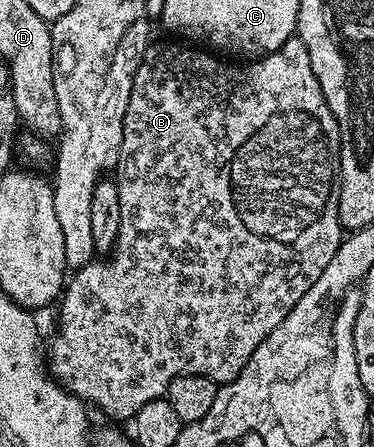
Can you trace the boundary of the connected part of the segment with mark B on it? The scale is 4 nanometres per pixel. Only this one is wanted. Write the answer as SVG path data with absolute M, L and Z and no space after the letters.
M293 34L293 35L292 35L292 36L291 36L291 38L290 38L290 39L289 39L289 40L287 40L287 41L286 41L286 42L285 42L285 43L284 43L284 44L283 44L283 45L282 45L282 47L280 47L280 48L279 48L279 49L278 49L278 50L274 50L274 51L273 51L273 52L271 52L271 54L269 54L269 55L268 55L268 56L262 56L262 57L259 57L259 58L256 58L256 59L253 59L253 60L252 60L252 61L251 61L251 62L229 62L229 61L228 61L228 60L227 60L227 59L224 59L224 58L221 58L221 57L220 57L220 56L219 56L219 55L216 55L216 54L213 54L213 53L212 53L212 52L211 52L211 51L208 51L208 50L201 50L201 49L200 49L200 48L199 48L199 47L196 47L196 46L185 46L185 45L184 45L184 44L183 44L183 43L180 43L180 42L172 42L172 43L176 43L176 44L156 44L156 43L153 43L153 44L152 44L152 45L151 45L151 46L149 46L149 48L148 48L148 49L147 49L147 50L145 50L145 52L144 52L144 54L143 54L143 59L141 59L141 61L140 61L140 65L139 65L139 66L138 66L138 70L137 70L137 71L136 71L136 73L135 73L135 74L134 74L134 82L133 82L133 83L132 83L132 89L131 89L131 90L130 90L130 102L129 102L129 103L128 103L128 105L127 105L127 106L126 106L126 118L125 118L125 119L124 119L124 133L123 133L123 134L122 134L122 146L121 146L121 147L120 147L120 160L119 160L119 162L117 162L117 163L116 163L116 167L115 167L115 169L114 169L114 179L115 179L115 182L116 182L116 185L117 185L117 186L118 186L118 199L119 199L119 201L121 201L121 202L122 202L122 226L118 226L118 242L117 242L117 243L116 243L116 245L115 245L115 246L113 246L113 247L112 247L112 250L111 250L111 253L110 253L110 255L109 255L109 256L108 256L108 257L107 257L107 258L96 258L96 259L93 259L93 261L92 261L92 263L91 263L91 264L87 264L87 266L86 266L86 267L85 267L85 268L78 268L78 269L75 269L75 271L73 271L73 272L72 272L72 273L71 273L71 276L70 276L70 279L69 279L69 280L68 280L68 281L67 281L67 283L65 283L65 286L64 286L64 291L63 291L63 293L62 293L62 295L61 295L61 297L60 297L60 299L59 299L59 301L58 301L58 309L59 309L59 308L60 308L60 325L58 325L58 326L57 326L57 328L56 328L56 337L54 337L54 338L53 338L53 340L52 340L52 345L50 345L50 346L49 346L49 348L48 348L48 345L47 345L47 348L46 348L46 367L47 367L47 369L48 369L48 371L49 371L49 372L51 372L51 373L52 373L52 378L53 378L53 380L55 380L55 381L56 381L56 383L58 383L58 384L60 384L60 385L61 385L61 386L63 386L63 388L65 388L65 390L66 390L66 391L67 391L67 392L73 392L73 394L74 394L74 395L76 395L76 396L77 396L77 397L78 397L78 399L80 399L80 400L83 400L83 401L85 401L85 402L87 402L87 403L88 403L88 404L89 404L89 405L91 405L91 407L92 407L92 408L93 408L93 409L95 409L95 408L94 408L94 407L96 407L96 408L101 408L101 410L102 410L102 411L104 411L104 412L105 412L105 414L106 414L106 415L108 415L108 416L113 416L113 418L114 418L114 419L116 419L116 420L124 420L124 422L128 422L128 421L131 421L131 418L132 418L132 416L133 416L133 415L134 415L134 414L138 414L138 410L142 410L142 406L146 406L146 402L154 402L154 401L155 401L155 400L158 400L158 399L161 399L161 397L163 397L163 396L164 396L164 395L165 395L165 393L167 393L167 391L168 391L168 387L169 387L169 386L170 386L170 382L171 382L171 381L172 381L172 380L173 380L173 379L174 379L174 378L178 378L178 377L179 377L179 376L205 376L205 377L206 377L206 378L210 378L210 379L211 379L211 380L213 380L213 382L214 382L214 383L215 383L215 384L216 384L216 385L218 385L218 386L219 386L219 385L221 385L221 384L228 384L228 383L229 383L229 382L231 382L231 380L233 380L233 379L234 379L234 378L238 378L238 374L239 374L239 373L240 373L240 371L241 371L241 370L242 370L242 366L246 366L246 362L250 362L250 354L254 354L254 350L258 350L258 346L259 346L259 345L260 345L260 343L261 343L261 342L263 342L263 341L264 341L264 340L265 340L265 338L267 338L267 337L268 337L268 335L270 335L270 334L271 334L271 333L272 333L272 331L273 331L273 330L275 330L275 329L276 329L276 327L277 327L277 326L279 326L279 324L280 324L280 323L282 323L282 322L283 322L283 321L284 321L284 319L285 319L285 318L286 318L286 314L290 314L290 310L294 310L294 306L295 306L295 305L296 305L296 303L297 303L297 302L298 302L298 298L302 298L302 294L306 294L306 290L310 290L310 286L314 286L314 282L318 282L318 278L322 278L322 277L323 277L323 276L325 276L325 275L326 275L326 273L327 273L327 272L328 272L328 271L329 271L329 269L331 269L331 268L332 268L332 259L333 259L333 258L334 258L334 254L335 254L335 253L336 253L336 252L337 252L337 250L339 250L339 248L340 248L340 242L341 242L341 239L342 239L342 229L341 229L341 226L340 226L340 193L339 193L339 191L337 191L337 189L336 189L336 187L337 187L337 184L338 184L338 161L339 161L339 158L340 158L340 135L339 135L339 134L338 134L338 122L337 122L337 121L336 121L336 119L335 119L335 118L334 118L334 114L330 114L330 106L326 106L326 98L322 98L322 86L318 86L318 78L314 78L314 66L310 66L310 54L306 54L306 46L305 46L305 45L304 45L304 44L303 44L303 43L302 43L302 41L300 41L300 37L299 37L299 36L297 36L297 35L295 35L295 34Z

